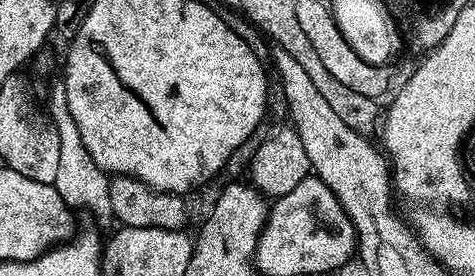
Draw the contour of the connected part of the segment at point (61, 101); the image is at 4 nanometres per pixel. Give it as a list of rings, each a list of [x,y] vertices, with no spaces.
[[[58,82],[50,88],[50,116],[52,129],[60,136],[60,163],[53,184],[54,188],[60,194],[60,198],[64,198],[64,202],[71,210],[83,208],[84,211],[94,215],[99,229],[106,227],[109,229],[115,223],[110,197],[111,177],[103,172],[100,166],[96,166],[96,162],[92,162],[92,154],[88,154],[88,146],[84,146],[84,138],[80,138],[80,130],[76,130],[72,110],[68,110],[65,83]]]

